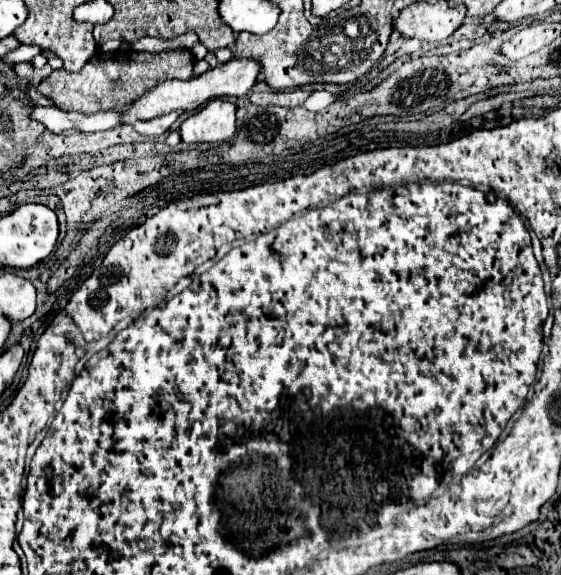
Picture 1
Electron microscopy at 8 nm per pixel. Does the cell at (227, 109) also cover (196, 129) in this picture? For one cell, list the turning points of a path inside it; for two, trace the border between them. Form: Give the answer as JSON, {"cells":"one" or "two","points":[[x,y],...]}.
{"cells":"one","points":[[211,119]]}

